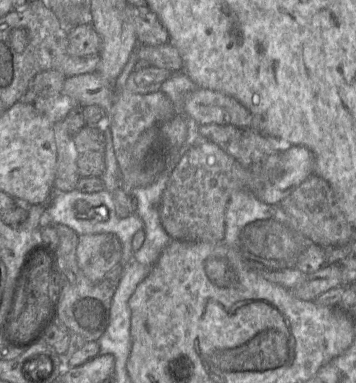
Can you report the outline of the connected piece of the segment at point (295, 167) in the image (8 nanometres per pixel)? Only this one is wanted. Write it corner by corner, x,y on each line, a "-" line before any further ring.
200,138
200,141
188,149
181,157
162,194
159,214
164,230
174,241
222,242
225,236
225,212
231,194
234,191
248,192
263,203
279,205
285,197
313,174
314,156
304,146
284,147
279,154
279,158
282,164
282,172
279,177
275,180
261,178
244,168
218,145
210,142
208,139

